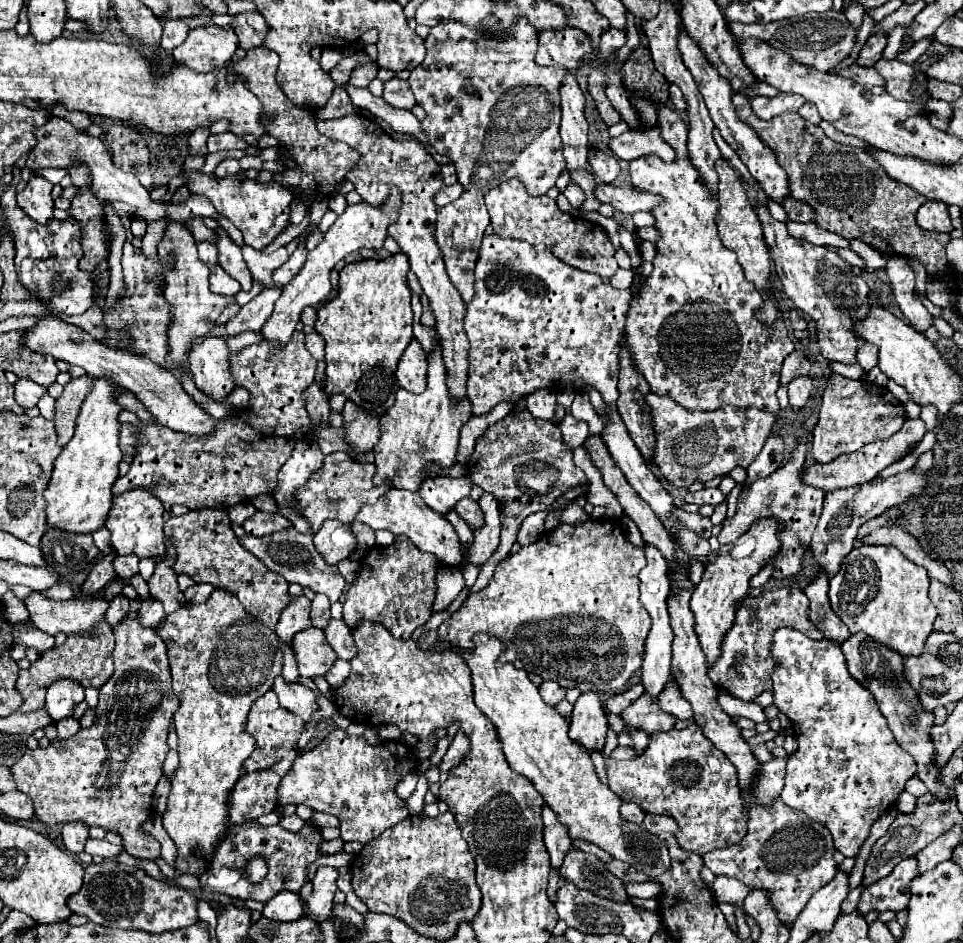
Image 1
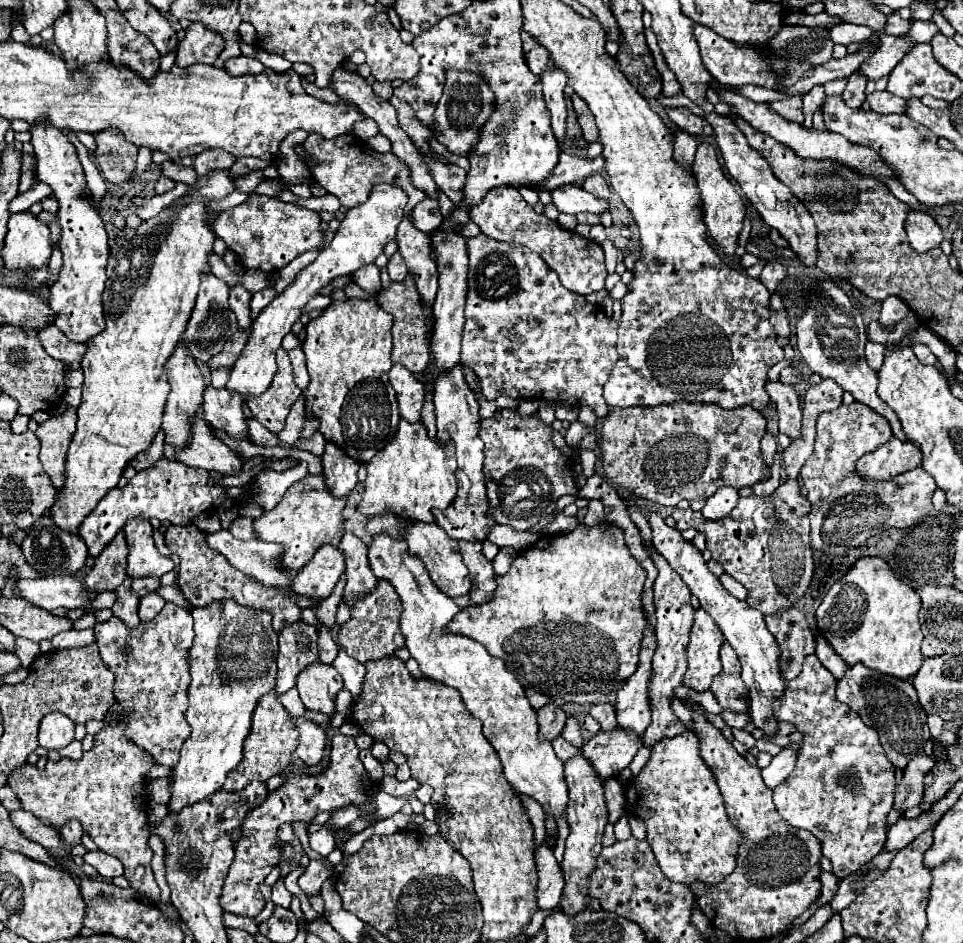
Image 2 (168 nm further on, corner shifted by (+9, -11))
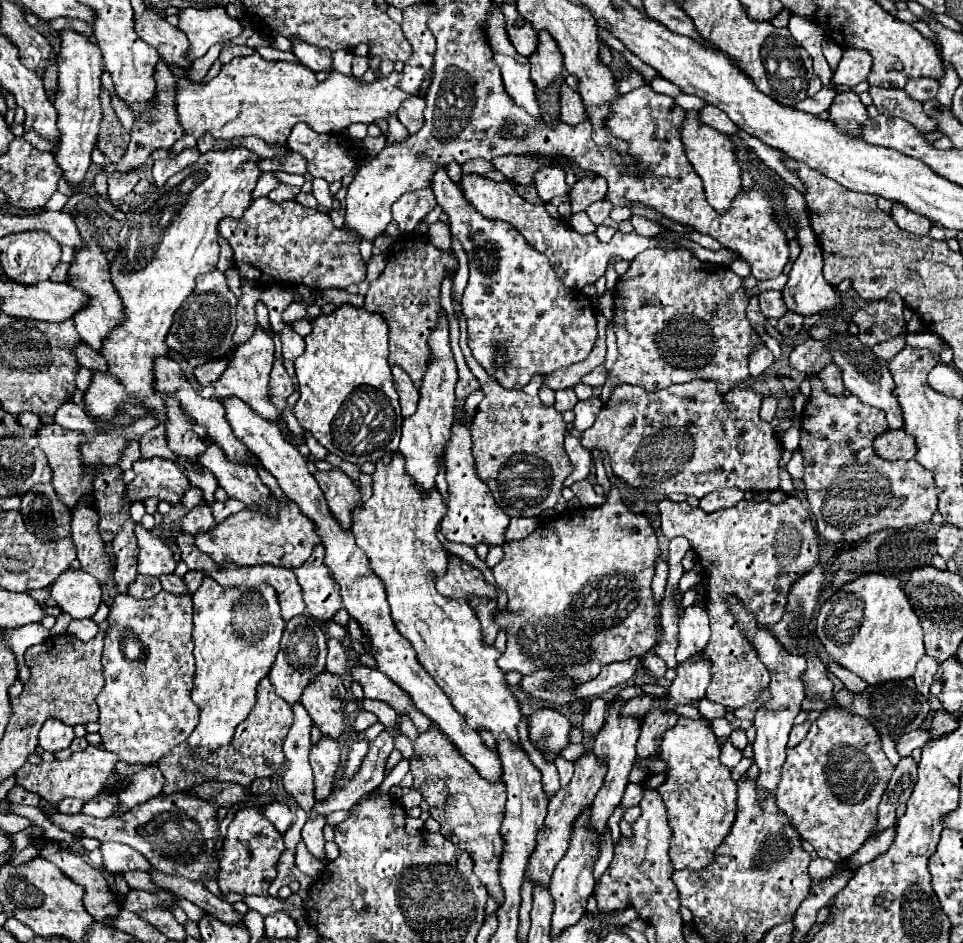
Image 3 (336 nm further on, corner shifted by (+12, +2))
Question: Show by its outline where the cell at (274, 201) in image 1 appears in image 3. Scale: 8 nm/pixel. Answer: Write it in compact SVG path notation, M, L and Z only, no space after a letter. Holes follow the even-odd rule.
M256 198L244 218L224 218L218 230L232 246L240 278L258 282L262 288L272 286L270 282L282 282L278 286L294 288L304 284L310 290L328 290L360 284L366 278L366 264L358 250L360 238L352 230L344 230L344 226L336 228L328 214L306 208L296 200L274 204L268 198Z

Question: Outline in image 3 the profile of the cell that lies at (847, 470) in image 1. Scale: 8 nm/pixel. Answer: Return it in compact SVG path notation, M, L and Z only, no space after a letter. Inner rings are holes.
M888 430L874 442L876 454L886 460L912 460L916 456L916 440L904 430Z

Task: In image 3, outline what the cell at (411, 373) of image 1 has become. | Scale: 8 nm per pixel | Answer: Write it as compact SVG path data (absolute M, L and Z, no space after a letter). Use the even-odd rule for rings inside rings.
M398 366L392 368L394 374L394 386L400 394L400 406L402 406L402 416L412 416L416 412L418 406L418 390L414 388L412 380L408 378L408 374L404 370L400 370Z

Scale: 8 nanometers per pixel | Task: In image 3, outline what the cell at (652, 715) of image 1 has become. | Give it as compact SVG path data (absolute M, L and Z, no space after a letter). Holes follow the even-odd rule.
M592 752L584 754L580 760L574 762L574 776L572 782L568 786L562 786L548 804L548 816L544 820L544 828L538 832L538 844L536 850L530 856L530 862L526 866L526 878L532 884L540 884L540 886L548 886L552 872L556 868L556 864L560 862L560 858L566 854L568 850L568 842L572 836L572 822L586 810L590 808L596 792L600 790L602 782L604 782L604 772L606 768L600 766L600 762L596 760L596 756Z

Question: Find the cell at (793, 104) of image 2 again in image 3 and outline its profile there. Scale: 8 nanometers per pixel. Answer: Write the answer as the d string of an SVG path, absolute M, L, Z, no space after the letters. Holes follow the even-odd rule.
M822 88L818 94L814 94L812 98L806 98L802 100L796 108L800 108L802 112L808 112L808 114L814 114L814 116L820 116L824 112L828 112L832 100L838 96L840 92L834 90L834 88Z

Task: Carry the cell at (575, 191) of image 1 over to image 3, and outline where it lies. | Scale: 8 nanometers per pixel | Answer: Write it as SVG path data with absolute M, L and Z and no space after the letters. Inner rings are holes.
M600 200L600 202L592 204L592 206L586 210L586 214L590 216L590 220L592 220L596 226L600 226L600 224L610 216L610 212L612 212L612 204L606 202L606 200Z

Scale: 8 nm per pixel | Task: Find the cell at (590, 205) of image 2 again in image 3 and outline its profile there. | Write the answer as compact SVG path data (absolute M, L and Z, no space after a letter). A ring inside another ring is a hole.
M546 166L534 174L534 186L542 202L550 202L552 198L566 196L570 186L564 180L564 170L560 166Z

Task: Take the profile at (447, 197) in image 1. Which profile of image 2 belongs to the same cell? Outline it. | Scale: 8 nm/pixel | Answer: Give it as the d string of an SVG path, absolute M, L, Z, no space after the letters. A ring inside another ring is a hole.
M423 199L421 203L417 203L411 217L415 227L425 233L433 233L443 223L443 215L437 199Z

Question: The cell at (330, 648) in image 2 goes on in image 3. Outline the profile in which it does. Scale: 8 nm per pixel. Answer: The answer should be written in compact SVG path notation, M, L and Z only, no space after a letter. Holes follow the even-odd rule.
M330 638L330 640L328 640L326 672L330 672L330 674L342 678L344 674L348 674L348 668L350 668L350 664L348 664L348 654L346 654L344 646L342 646L338 640Z

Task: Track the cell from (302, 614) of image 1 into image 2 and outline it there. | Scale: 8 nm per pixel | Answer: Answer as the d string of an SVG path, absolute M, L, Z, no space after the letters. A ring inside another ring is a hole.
M305 621L291 623L279 633L279 657L277 657L277 687L283 693L295 685L297 673L309 663L317 661L317 629Z

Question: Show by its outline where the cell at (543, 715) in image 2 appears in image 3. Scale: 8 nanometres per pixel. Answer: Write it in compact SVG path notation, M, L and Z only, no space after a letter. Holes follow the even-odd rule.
M540 710L528 718L530 742L544 754L548 762L554 762L570 742L572 722L556 710Z

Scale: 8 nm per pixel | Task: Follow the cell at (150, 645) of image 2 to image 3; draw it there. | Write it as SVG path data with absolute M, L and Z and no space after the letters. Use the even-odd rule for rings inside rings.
M160 592L150 600L136 600L118 594L110 614L108 632L104 638L102 668L106 686L98 694L100 706L100 736L108 752L114 752L126 764L154 764L174 746L184 742L196 728L200 718L198 706L192 702L190 692L194 686L194 642L192 642L192 598Z

